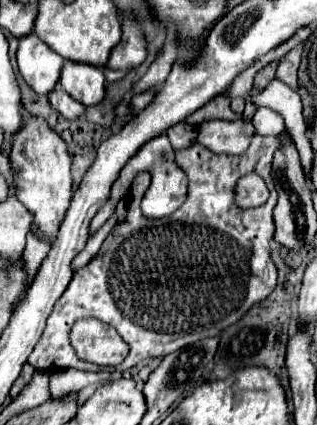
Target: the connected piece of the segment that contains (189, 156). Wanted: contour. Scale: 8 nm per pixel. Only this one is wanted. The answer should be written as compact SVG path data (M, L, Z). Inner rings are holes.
M254 133L248 151L242 155L214 155L212 151L206 151L206 147L202 147L200 143L194 143L192 147L186 149L178 149L174 153L174 161L188 175L190 181L188 197L178 211L160 219L148 219L140 211L140 201L148 187L148 181L144 179L148 179L148 175L138 173L130 187L132 203L128 207L126 223L114 227L112 233L102 243L98 255L90 259L86 267L74 273L68 289L56 301L54 311L48 317L48 325L40 341L36 343L32 355L28 357L28 363L34 365L36 369L48 369L48 371L74 367L80 371L122 373L144 359L166 357L176 349L182 349L200 339L218 337L226 327L240 321L242 315L252 305L264 301L276 287L276 267L270 257L270 241L274 237L272 211L278 201L278 193L272 181L272 159L274 159L274 151L282 147L282 139L286 137L288 133L278 133L278 135ZM248 173L258 173L260 177L264 177L270 189L270 199L262 207L244 209L234 203L234 187L238 179L242 179ZM118 305L128 305L128 317L120 311ZM88 317L100 319L104 323L112 323L112 327L130 345L130 355L124 363L116 367L98 367L94 363L86 363L78 359L70 343L70 327L78 319L88 319Z

